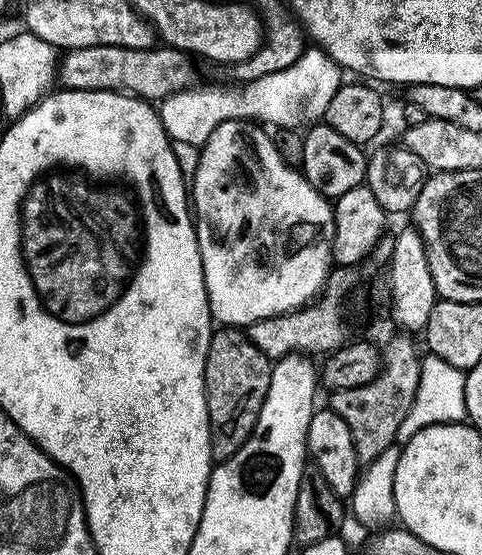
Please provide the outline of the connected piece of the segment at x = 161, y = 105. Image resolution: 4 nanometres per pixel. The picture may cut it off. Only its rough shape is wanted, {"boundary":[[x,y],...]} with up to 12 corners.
{"boundary":[[311,45],[252,83],[192,85],[158,100],[172,144],[217,125],[318,120],[343,68]]}

